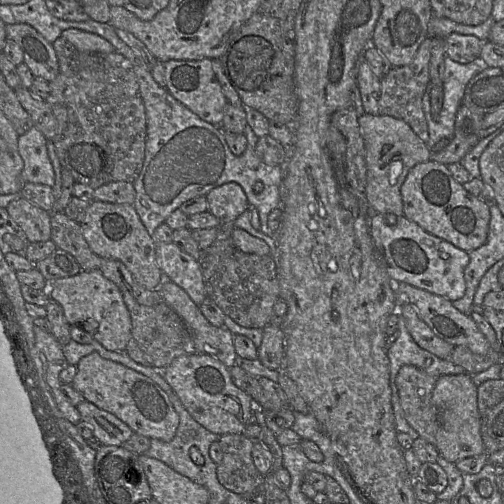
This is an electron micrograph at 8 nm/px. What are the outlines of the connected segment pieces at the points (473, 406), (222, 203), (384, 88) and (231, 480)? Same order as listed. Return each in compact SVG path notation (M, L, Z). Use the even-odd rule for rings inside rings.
M445 374L437 379L432 402L441 416L441 429L436 434L435 446L441 456L456 463L462 459L484 453L481 436L482 415L478 409L478 386L470 374Z
M236 182L216 187L205 197L209 212L217 217L222 224L233 224L249 208L244 189Z
M427 37L418 48L412 62L405 66L392 67L380 79L380 115L388 115L405 121L416 135L427 144L429 140L428 123L423 110L423 96L430 84L431 38Z
M235 433L222 435L219 440L223 460L217 467L218 480L226 489L243 496L253 495L260 490L265 477L253 461L255 441Z

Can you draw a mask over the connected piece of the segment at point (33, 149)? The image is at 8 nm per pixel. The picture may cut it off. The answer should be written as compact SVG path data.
M34 126L18 137L18 152L24 166L21 177L25 183L53 187L55 172L47 152L47 139Z

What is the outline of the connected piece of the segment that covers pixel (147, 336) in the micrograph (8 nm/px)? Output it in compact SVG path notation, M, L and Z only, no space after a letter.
M102 258L100 271L120 289L131 316L132 338L145 353L151 366L165 369L176 357L197 353L190 330L166 303L159 290L147 290L141 286L127 267L117 260Z

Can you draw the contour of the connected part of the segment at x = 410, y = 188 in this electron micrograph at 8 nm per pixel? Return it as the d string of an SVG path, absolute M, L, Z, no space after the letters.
M432 160L417 164L409 171L401 187L401 195L404 216L417 223L426 232L446 240L468 253L486 242L490 223L490 204L495 203L488 203L482 197L476 197L469 193L453 178L448 165Z

